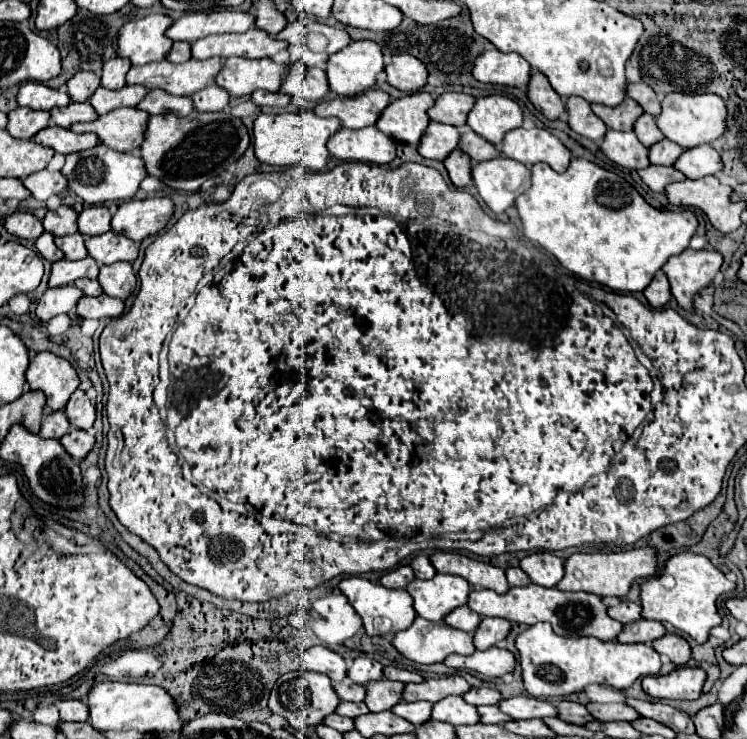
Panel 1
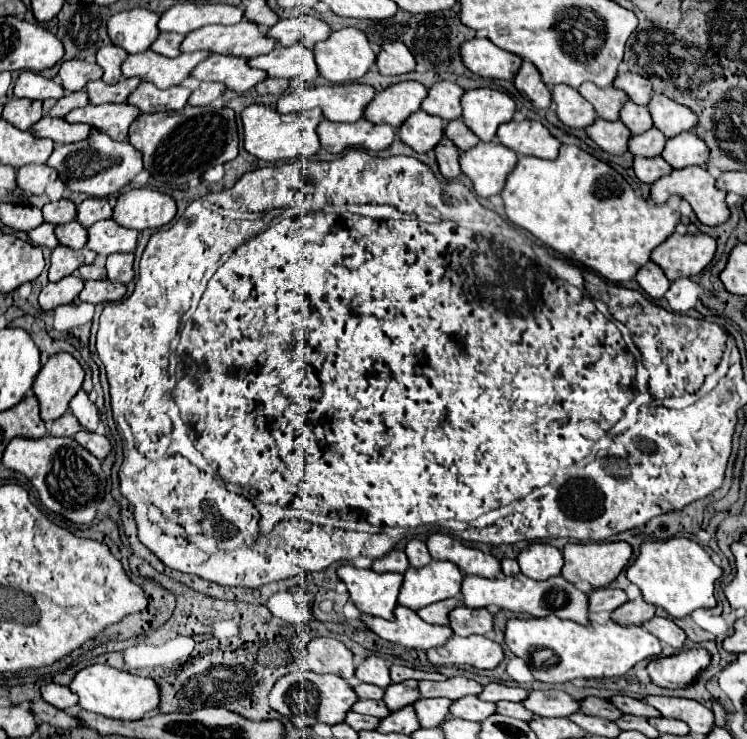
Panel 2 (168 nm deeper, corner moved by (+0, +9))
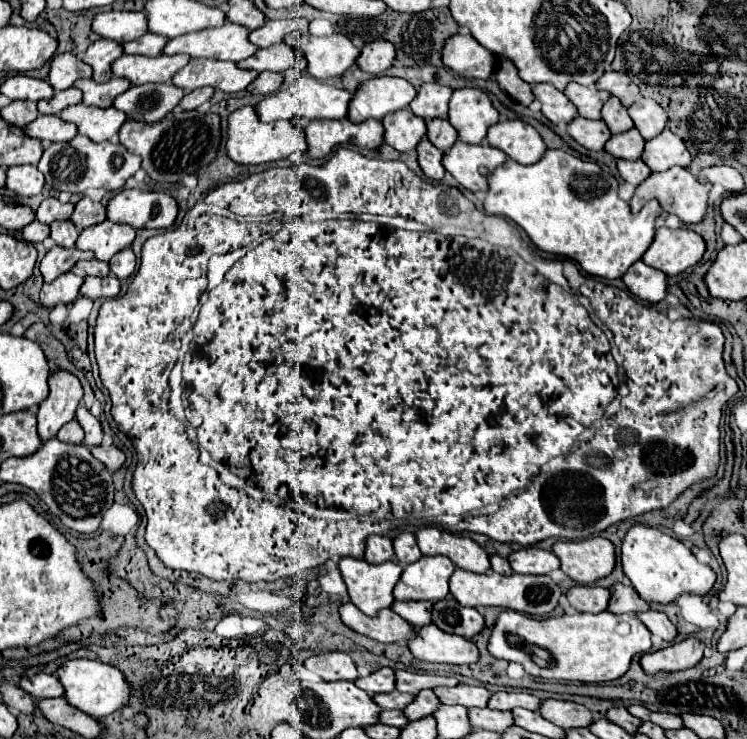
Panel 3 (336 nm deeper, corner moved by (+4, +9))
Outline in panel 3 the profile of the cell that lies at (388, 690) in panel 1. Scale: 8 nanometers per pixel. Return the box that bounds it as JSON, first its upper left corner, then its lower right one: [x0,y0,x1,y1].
[403,690,439,720]

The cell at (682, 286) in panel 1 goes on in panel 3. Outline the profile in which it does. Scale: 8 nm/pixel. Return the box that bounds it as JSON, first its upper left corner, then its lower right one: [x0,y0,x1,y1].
[641,228,705,276]

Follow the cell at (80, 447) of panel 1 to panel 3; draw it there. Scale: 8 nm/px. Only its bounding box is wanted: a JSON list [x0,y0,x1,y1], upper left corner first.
[89,444,125,472]

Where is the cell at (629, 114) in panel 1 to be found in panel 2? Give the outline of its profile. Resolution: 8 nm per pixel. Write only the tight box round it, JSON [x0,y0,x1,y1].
[579,82,629,120]

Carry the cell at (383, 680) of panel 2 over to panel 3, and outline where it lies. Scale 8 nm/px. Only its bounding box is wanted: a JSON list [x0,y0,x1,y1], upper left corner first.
[355,668,395,694]

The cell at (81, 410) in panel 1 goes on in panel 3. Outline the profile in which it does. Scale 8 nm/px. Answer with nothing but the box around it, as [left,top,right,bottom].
[77,402,103,446]

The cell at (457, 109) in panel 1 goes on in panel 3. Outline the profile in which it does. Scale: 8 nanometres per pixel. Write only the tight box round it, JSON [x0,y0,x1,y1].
[409,84,453,118]

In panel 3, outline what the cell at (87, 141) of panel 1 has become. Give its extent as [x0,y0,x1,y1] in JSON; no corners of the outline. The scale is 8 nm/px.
[25,116,77,142]

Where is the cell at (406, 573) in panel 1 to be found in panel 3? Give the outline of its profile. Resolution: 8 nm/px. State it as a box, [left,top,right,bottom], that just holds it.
[363,536,395,564]

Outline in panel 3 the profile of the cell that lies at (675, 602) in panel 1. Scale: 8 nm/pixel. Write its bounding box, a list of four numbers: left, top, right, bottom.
[621,526,715,604]

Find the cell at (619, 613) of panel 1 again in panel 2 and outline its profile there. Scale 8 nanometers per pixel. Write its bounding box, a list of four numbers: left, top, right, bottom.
[587,588,627,612]

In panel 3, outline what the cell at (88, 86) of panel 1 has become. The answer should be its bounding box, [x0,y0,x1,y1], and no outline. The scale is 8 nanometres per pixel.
[49,54,93,90]

